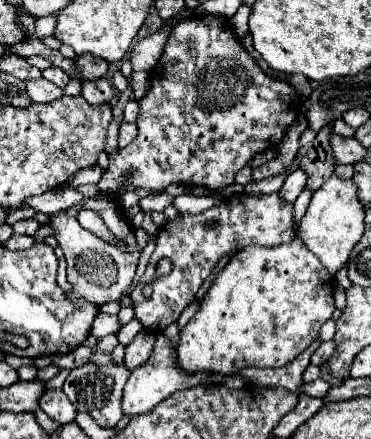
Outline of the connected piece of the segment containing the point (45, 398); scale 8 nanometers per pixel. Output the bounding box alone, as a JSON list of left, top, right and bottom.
[38,389,76,423]

